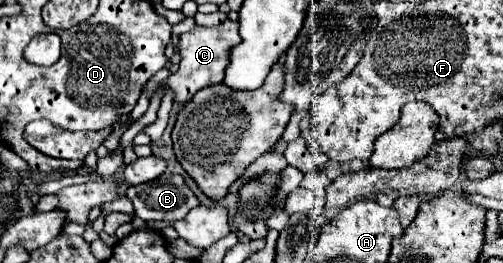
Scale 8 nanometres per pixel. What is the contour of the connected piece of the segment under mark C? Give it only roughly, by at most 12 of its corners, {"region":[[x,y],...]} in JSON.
{"region":[[239,21],[181,35],[179,71],[169,75],[177,103],[225,77],[241,43]]}

